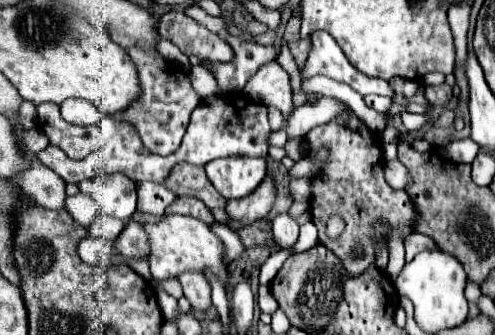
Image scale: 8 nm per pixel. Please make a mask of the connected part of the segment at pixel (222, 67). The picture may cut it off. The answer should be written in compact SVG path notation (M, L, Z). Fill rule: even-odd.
M220 30L218 36L226 38L236 52L236 58L232 62L210 62L208 66L222 94L240 92L248 82L248 78L254 76L260 66L272 62L280 52L280 46L262 46L254 42L244 42L238 36L232 36L228 30Z

